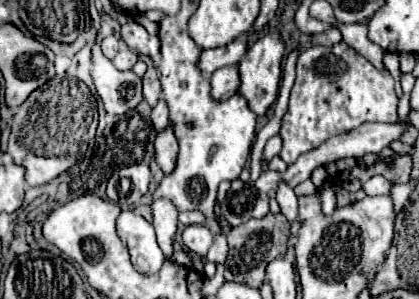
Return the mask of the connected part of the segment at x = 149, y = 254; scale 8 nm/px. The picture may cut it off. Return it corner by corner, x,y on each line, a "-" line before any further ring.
125,208
117,218
117,234
121,240
125,240
133,267
138,272
151,274
159,270
165,256
157,246
151,222
137,216
131,208

